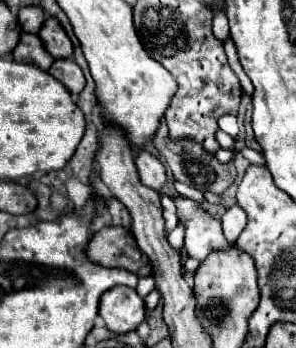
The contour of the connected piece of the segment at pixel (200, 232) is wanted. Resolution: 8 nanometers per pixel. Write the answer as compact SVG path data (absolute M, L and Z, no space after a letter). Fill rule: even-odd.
M176 197L174 203L178 207L180 221L186 223L184 247L190 257L204 261L212 251L228 251L232 247L222 233L220 221L202 213L202 209L194 201Z

